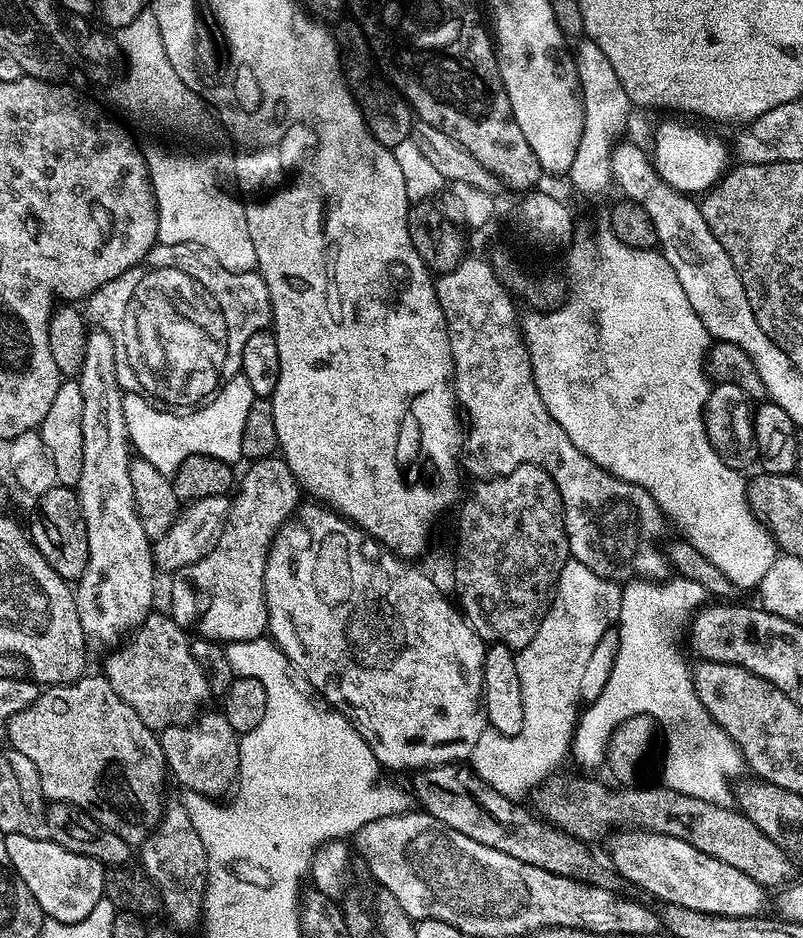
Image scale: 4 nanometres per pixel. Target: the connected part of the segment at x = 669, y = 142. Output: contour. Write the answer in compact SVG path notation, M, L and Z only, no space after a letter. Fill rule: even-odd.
M664 120L656 128L655 171L680 193L703 194L716 187L729 167L728 156L730 160L729 145L727 148L718 137L707 136L702 129L692 124L683 124L680 120Z

